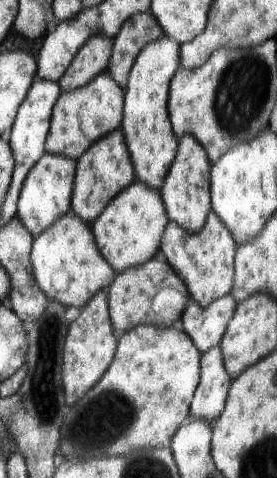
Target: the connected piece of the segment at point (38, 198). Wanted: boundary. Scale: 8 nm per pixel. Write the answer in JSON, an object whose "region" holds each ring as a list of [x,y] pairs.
{"region":[[[49,153],[42,157],[43,160],[39,159],[39,168],[31,172],[31,180],[22,186],[16,214],[34,237],[53,227],[63,215],[71,213],[74,180],[77,178],[77,162],[73,159]]]}

